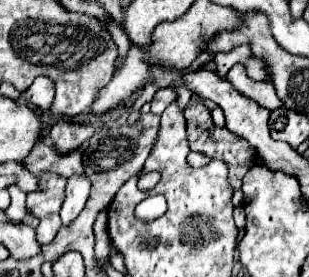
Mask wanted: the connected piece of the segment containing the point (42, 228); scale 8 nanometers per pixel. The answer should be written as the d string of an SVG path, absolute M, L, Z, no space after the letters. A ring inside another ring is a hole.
M46 215L44 219L40 219L40 225L36 227L36 239L40 245L46 245L50 243L56 233L60 231L62 227L62 221L60 221L60 215Z

